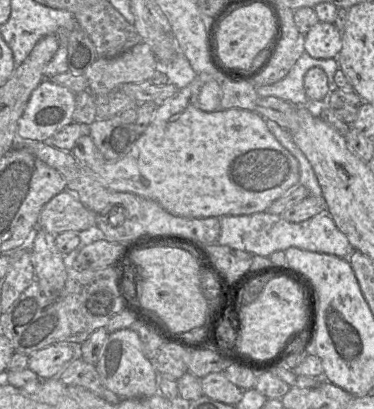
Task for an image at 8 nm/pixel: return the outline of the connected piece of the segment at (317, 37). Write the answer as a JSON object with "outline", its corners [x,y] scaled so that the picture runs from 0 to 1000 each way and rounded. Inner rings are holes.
{"outline":[[[853,51],[816,86],[813,115],[842,144],[901,144],[914,120],[914,81],[893,56]]]}

